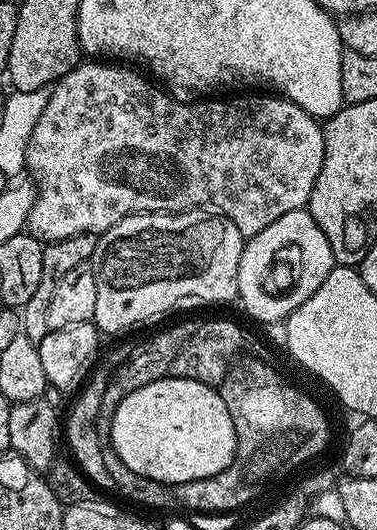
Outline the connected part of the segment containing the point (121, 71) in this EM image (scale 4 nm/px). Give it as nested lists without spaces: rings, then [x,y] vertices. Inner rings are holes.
[[[100,59],[85,60],[51,86],[45,110],[42,111],[30,135],[29,145],[25,151],[25,166],[28,173],[32,172],[40,180],[40,185],[35,186],[36,202],[28,216],[27,228],[32,236],[47,243],[70,239],[70,235],[105,233],[107,229],[114,227],[114,223],[135,213],[185,213],[187,209],[211,207],[215,212],[229,217],[234,227],[238,227],[238,231],[247,239],[253,237],[258,231],[270,227],[274,219],[282,219],[286,211],[305,208],[314,191],[318,171],[322,171],[324,162],[324,131],[321,122],[311,117],[306,111],[302,111],[302,107],[298,107],[293,101],[287,101],[285,97],[279,95],[248,96],[252,97],[232,97],[229,101],[216,101],[220,99],[180,101],[135,68],[125,67],[120,63],[105,63]]]

